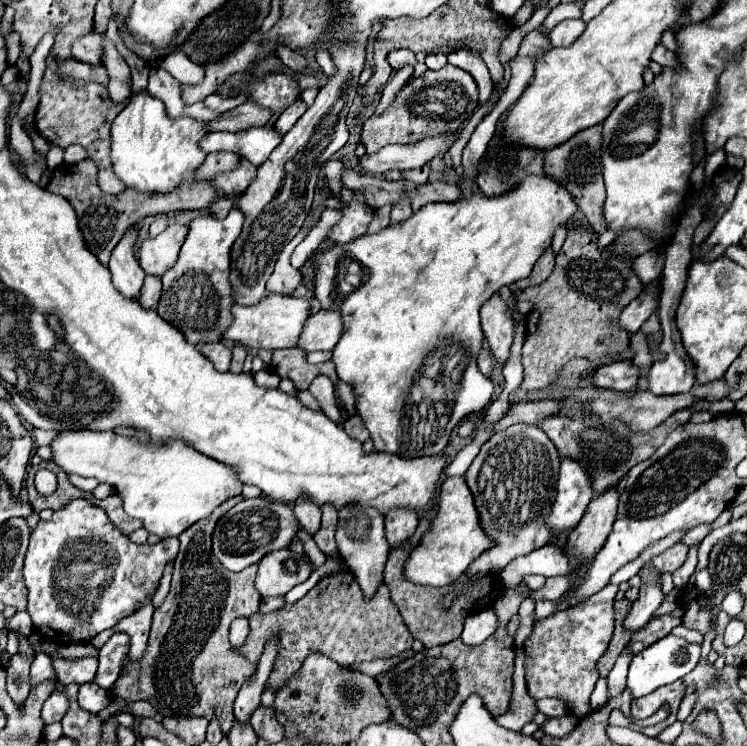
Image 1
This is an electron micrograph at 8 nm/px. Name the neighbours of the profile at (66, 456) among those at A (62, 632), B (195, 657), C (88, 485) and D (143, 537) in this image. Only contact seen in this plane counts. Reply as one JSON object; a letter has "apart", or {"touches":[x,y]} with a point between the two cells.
{"A":{"touches":[169,537]},"B":{"touches":[210,514]},"C":{"touches":[85,477]},"D":{"touches":[152,533]}}

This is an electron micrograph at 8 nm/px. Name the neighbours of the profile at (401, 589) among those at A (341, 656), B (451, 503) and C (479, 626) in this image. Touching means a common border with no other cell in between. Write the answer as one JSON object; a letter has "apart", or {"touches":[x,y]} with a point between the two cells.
{"A":{"touches":[398,611]},"B":{"touches":[412,582]},"C":{"touches":[462,627]}}

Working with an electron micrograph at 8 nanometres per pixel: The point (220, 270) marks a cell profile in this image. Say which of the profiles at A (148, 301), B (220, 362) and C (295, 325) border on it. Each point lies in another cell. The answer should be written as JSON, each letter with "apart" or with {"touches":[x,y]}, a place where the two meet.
{"A":{"touches":[161,294]},"B":{"touches":[213,342]},"C":{"touches":[231,323]}}

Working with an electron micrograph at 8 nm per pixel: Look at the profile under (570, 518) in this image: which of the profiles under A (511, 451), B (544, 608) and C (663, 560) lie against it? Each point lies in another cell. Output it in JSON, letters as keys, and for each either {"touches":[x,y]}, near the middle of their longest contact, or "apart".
{"A":{"touches":[554,500]},"B":"apart","C":"apart"}

